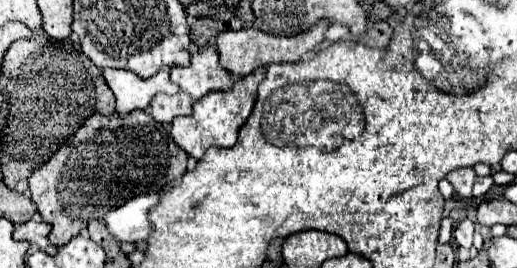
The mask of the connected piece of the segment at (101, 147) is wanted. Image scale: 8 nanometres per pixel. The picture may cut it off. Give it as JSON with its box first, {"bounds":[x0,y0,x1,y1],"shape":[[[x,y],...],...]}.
{"bounds":[28,110,188,246],"shape":[[[134,110],[126,118],[96,112],[28,178],[28,184],[42,220],[52,226],[48,240],[64,246],[88,220],[102,220],[122,202],[170,186],[186,172],[186,160],[188,154],[144,110]]]}

